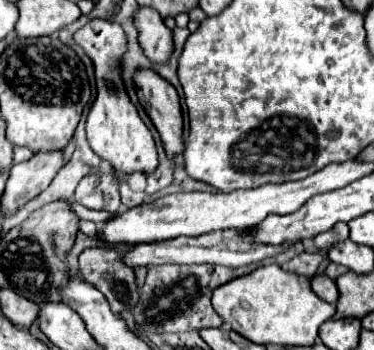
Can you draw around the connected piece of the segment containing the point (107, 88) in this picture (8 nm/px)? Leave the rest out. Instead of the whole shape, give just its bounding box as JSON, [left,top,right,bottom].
[75,19,159,177]

